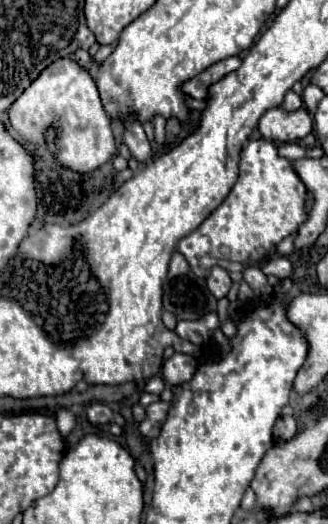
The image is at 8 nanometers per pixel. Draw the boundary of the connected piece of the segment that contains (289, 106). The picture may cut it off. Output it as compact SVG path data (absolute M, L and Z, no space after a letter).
M289 91L287 95L285 95L285 99L283 99L283 105L281 105L285 111L297 111L297 109L301 109L303 107L303 99L301 99L301 95L297 95L297 93L293 93L293 91Z

